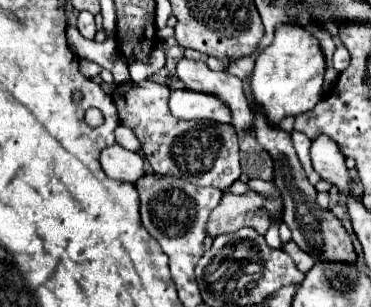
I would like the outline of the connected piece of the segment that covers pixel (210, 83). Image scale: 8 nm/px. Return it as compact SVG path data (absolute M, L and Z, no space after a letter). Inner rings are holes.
M182 59L176 67L178 79L184 83L188 91L198 93L210 93L226 103L232 115L232 125L238 133L250 131L254 113L250 109L250 103L244 95L244 83L242 79L230 75L228 71L210 71L206 63L202 61L190 61Z

